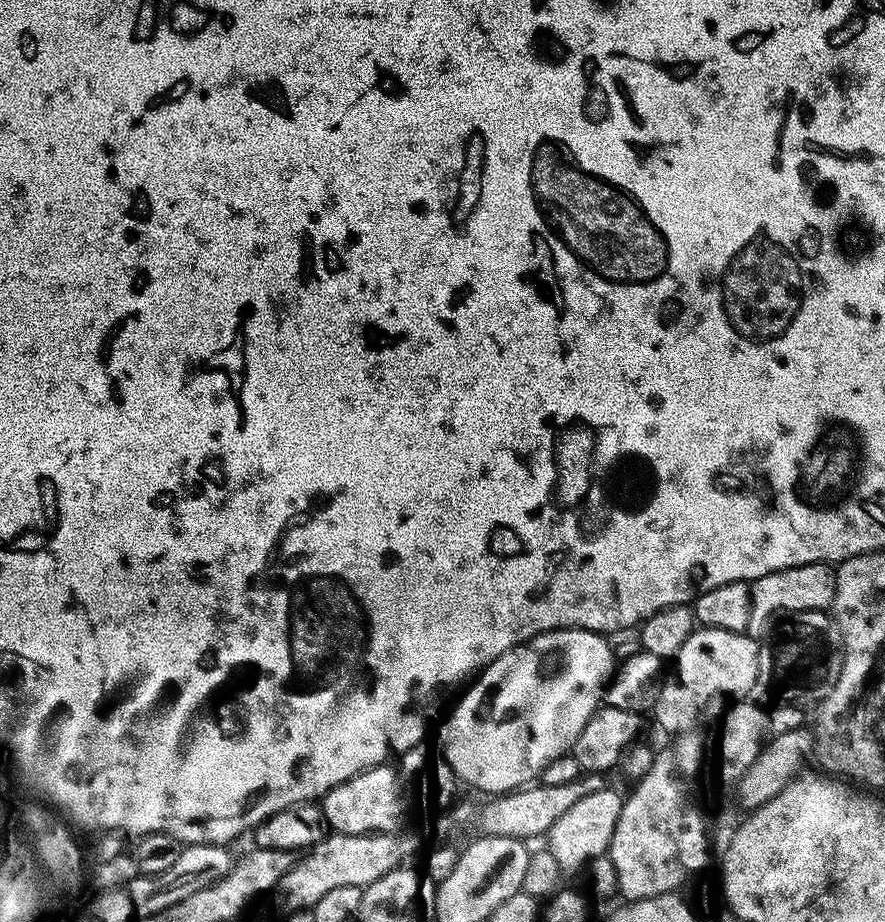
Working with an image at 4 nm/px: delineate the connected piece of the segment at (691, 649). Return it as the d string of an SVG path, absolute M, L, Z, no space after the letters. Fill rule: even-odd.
M715 626L701 627L682 646L674 664L680 675L680 685L665 683L655 719L660 719L661 726L675 734L696 734L715 725L724 719L733 705L747 701L755 693L759 657L759 643L745 633Z

